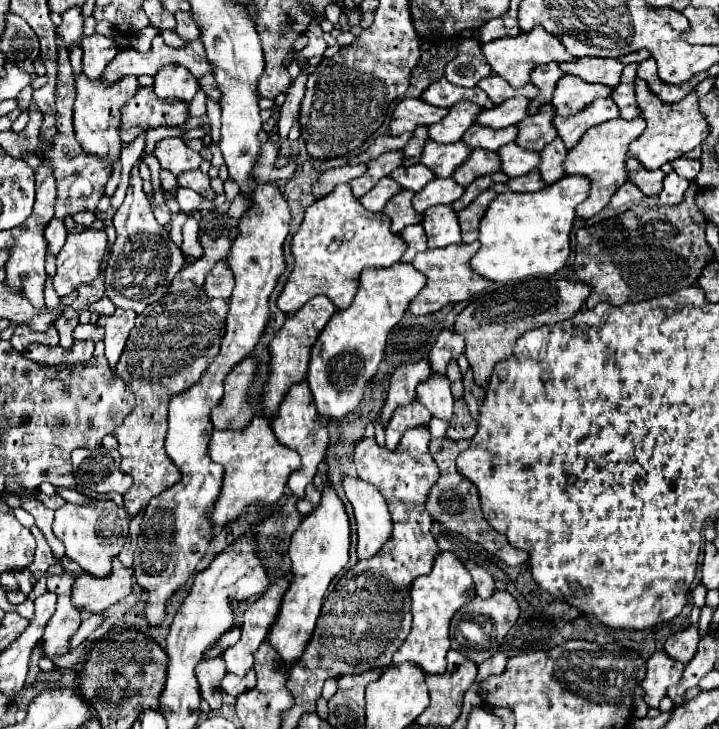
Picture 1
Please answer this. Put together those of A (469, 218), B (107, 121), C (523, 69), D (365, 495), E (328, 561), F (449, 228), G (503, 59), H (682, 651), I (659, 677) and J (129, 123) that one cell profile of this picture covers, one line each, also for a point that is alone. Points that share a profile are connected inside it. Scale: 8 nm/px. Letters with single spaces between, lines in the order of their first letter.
A
B
C G
D
E
F
H
I
J

